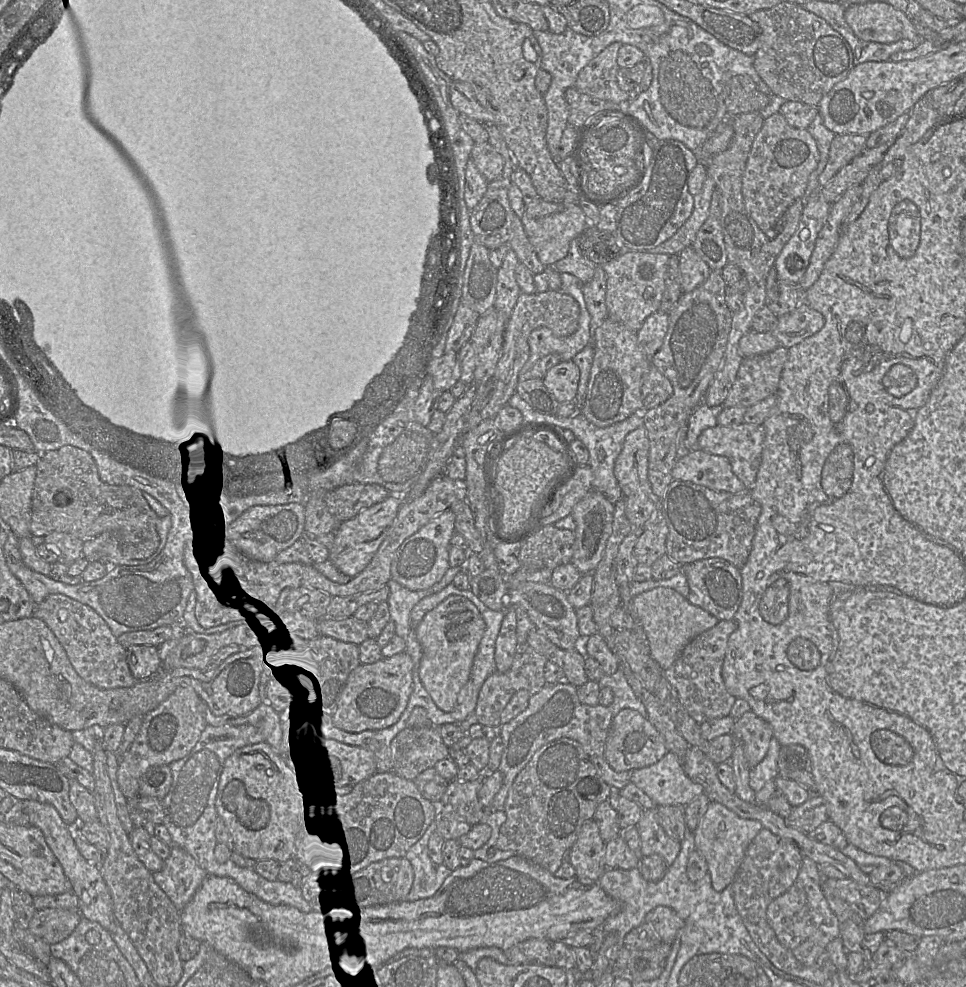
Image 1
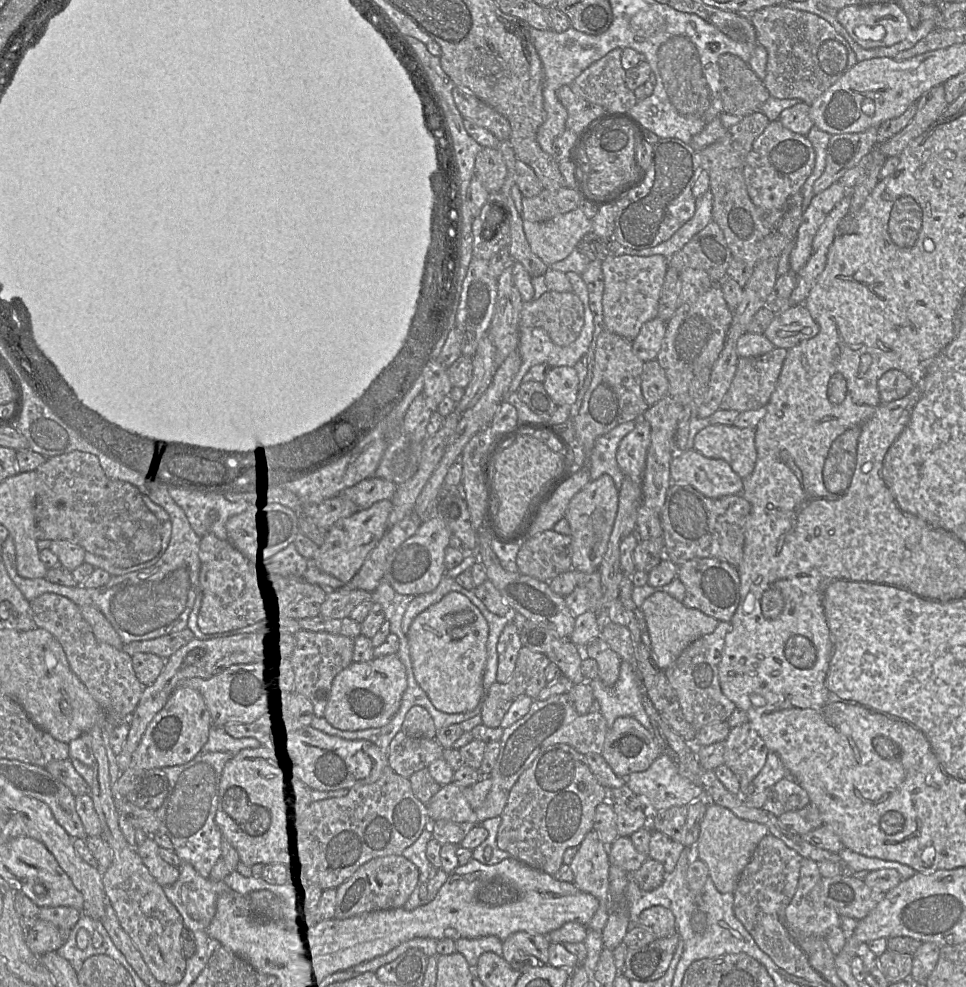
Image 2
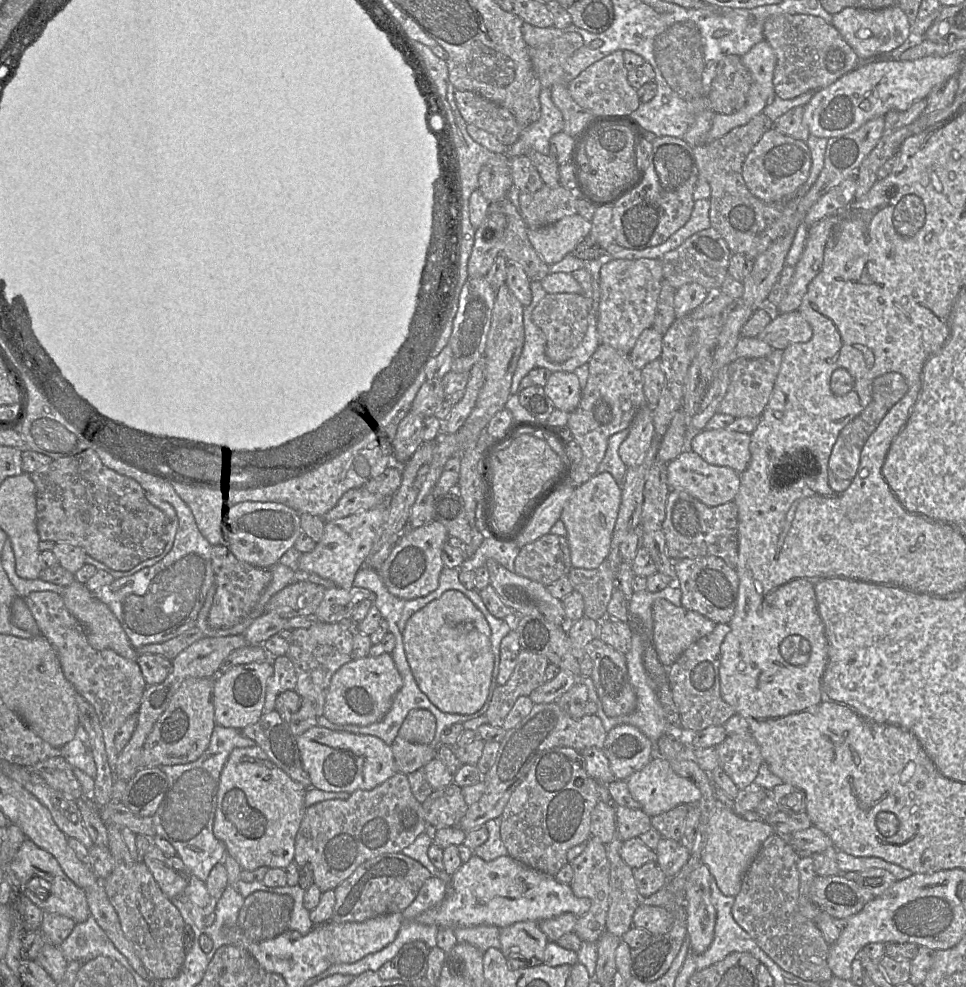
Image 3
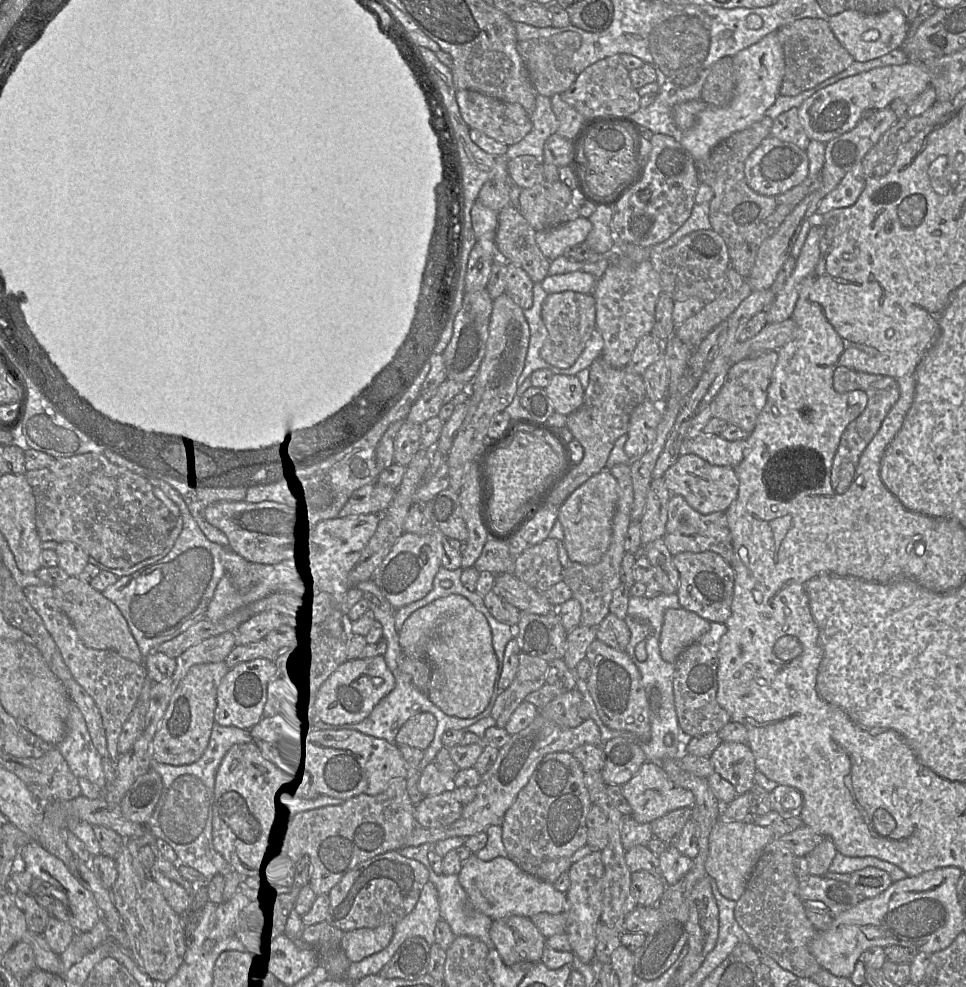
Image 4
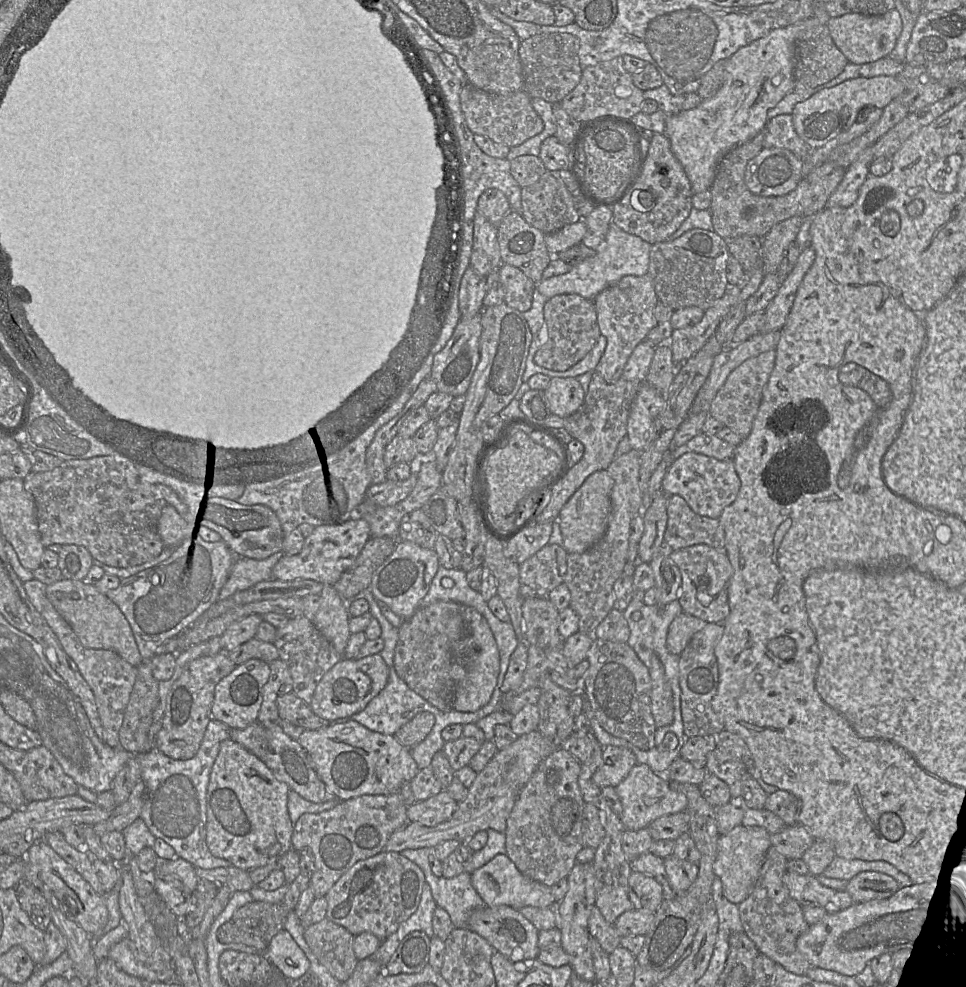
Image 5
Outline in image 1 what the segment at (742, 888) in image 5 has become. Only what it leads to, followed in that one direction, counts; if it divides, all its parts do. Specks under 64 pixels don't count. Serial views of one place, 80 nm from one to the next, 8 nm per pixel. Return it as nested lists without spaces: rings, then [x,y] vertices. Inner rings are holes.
[[[710,801],[694,832],[694,840],[696,850],[708,864],[708,873],[715,891],[721,892],[733,883],[749,844],[762,828],[759,821],[743,819],[724,805]]]

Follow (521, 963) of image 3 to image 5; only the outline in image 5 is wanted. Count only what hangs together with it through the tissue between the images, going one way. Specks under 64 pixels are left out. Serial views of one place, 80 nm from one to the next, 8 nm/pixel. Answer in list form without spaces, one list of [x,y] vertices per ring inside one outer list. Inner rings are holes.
[[[507,905],[483,906],[473,911],[468,919],[467,928],[477,933],[497,951],[515,962],[538,958],[540,948],[536,927],[518,909]]]

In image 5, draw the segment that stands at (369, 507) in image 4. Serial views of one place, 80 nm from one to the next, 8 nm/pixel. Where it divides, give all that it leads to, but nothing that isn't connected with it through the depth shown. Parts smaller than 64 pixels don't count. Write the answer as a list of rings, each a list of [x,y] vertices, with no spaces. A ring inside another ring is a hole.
[[[413,473],[404,481],[386,480],[379,484],[371,484],[366,492],[366,501],[380,507],[396,505],[407,498],[416,482],[417,475]]]

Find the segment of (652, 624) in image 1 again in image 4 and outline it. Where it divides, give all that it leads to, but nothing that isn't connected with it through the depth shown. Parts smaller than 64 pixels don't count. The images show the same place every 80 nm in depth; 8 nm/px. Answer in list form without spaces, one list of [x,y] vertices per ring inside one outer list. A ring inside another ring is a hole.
[[[683,607],[667,609],[659,639],[662,659],[674,663],[689,645],[710,629],[710,626],[708,620]]]

